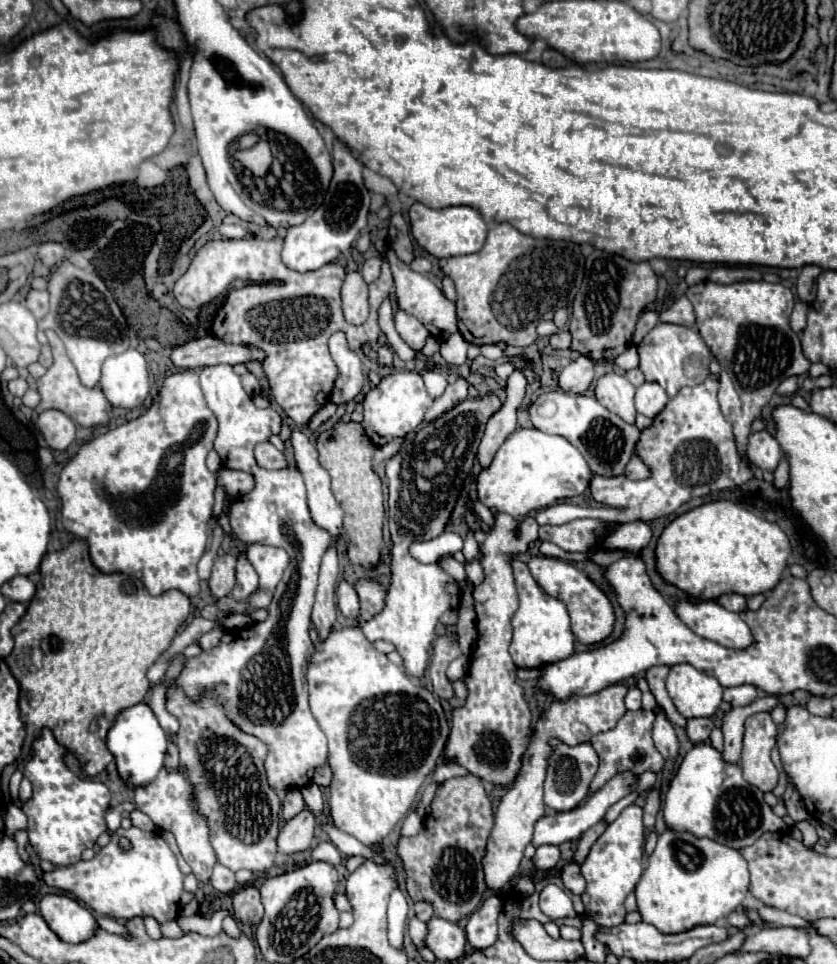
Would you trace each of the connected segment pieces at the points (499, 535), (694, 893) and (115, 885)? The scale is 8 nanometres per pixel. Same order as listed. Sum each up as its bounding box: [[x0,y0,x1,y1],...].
[[445,514,539,784],[635,830,749,934],[43,826,183,924]]

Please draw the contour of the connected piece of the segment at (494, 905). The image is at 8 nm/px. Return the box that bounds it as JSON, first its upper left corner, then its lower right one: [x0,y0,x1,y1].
[465,896,503,948]

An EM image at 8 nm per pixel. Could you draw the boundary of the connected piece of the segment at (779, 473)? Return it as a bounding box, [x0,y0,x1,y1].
[773,460,789,488]

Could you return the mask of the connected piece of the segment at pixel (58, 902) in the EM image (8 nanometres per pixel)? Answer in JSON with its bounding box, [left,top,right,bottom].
[39,894,99,944]

